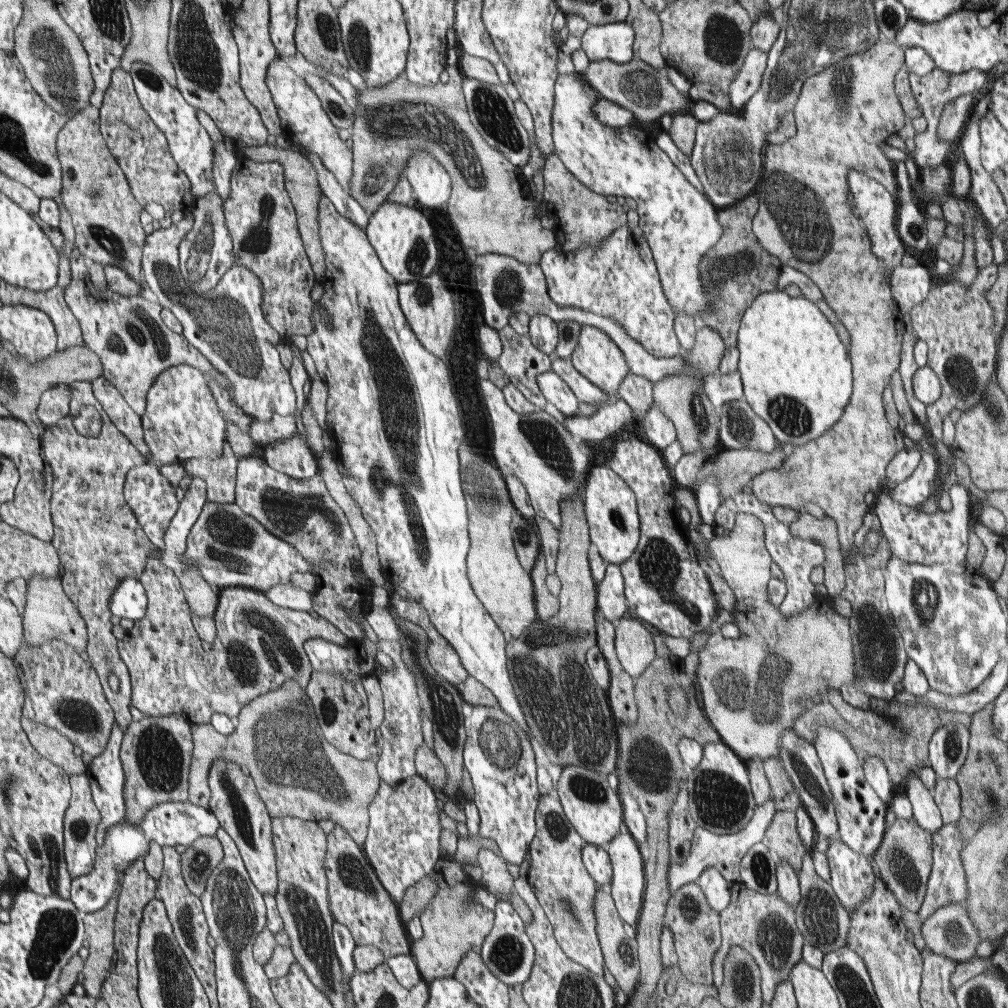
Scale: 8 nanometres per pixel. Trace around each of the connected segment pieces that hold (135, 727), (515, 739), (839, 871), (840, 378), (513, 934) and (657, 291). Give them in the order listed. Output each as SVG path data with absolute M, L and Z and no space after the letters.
M178 714L170 716L144 715L129 724L123 733L119 757L124 769L125 818L130 824L140 824L154 806L163 802L184 802L188 798L188 773L192 760L190 721Z
M473 706L472 712L466 720L464 720L464 726L466 726L466 734L468 738L465 739L465 747L463 748L463 761L466 767L466 770L470 773L472 784L474 787L474 804L477 806L480 815L480 834L482 838L492 838L502 854L502 858L513 865L519 865L524 861L524 856L526 856L526 851L529 850L529 844L533 842L533 839L536 838L536 806L539 806L538 800L540 794L538 794L538 786L536 786L536 764L534 764L534 750L530 746L530 740L526 738L524 730L522 727L500 706L498 707L485 707L485 706Z
M838 835L830 836L827 840L829 842L829 849L826 851L826 856L828 857L831 872L829 884L832 886L840 903L842 903L842 907L844 907L848 913L852 913L866 897L872 895L875 878L872 866L866 856L859 855L849 846L846 846L845 842L840 839Z
M783 290L758 295L741 318L737 347L737 371L743 384L744 400L757 416L770 424L779 444L790 443L796 448L817 439L834 426L845 412L844 408L850 406L853 366L849 352L826 315L806 297L791 297Z
M498 900L495 907L496 919L493 931L485 940L484 947L481 949L481 957L486 968L502 982L507 985L523 984L532 974L536 963L536 947L529 937L525 923L518 916L517 910L510 904L510 901Z
M639 226L617 228L597 246L585 244L581 250L563 253L550 249L542 256L540 266L548 282L549 295L558 306L573 306L611 318L656 358L682 353L674 328L676 314L664 296L656 261Z

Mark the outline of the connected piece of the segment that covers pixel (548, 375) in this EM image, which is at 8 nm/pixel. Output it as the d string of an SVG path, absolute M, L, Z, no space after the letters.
M550 370L539 374L537 384L546 401L555 406L563 415L570 418L578 414L579 400L558 373Z

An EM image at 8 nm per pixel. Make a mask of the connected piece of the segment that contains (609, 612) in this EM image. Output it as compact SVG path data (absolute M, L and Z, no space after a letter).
M609 563L605 577L597 583L597 612L612 621L622 617L626 612L626 604L623 574L619 565Z

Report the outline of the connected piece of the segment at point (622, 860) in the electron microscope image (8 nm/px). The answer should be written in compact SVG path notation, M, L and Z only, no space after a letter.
M628 827L621 828L621 831L609 842L607 850L613 864L613 882L608 887L608 890L623 923L636 926L641 914L644 898L645 854L640 850Z

